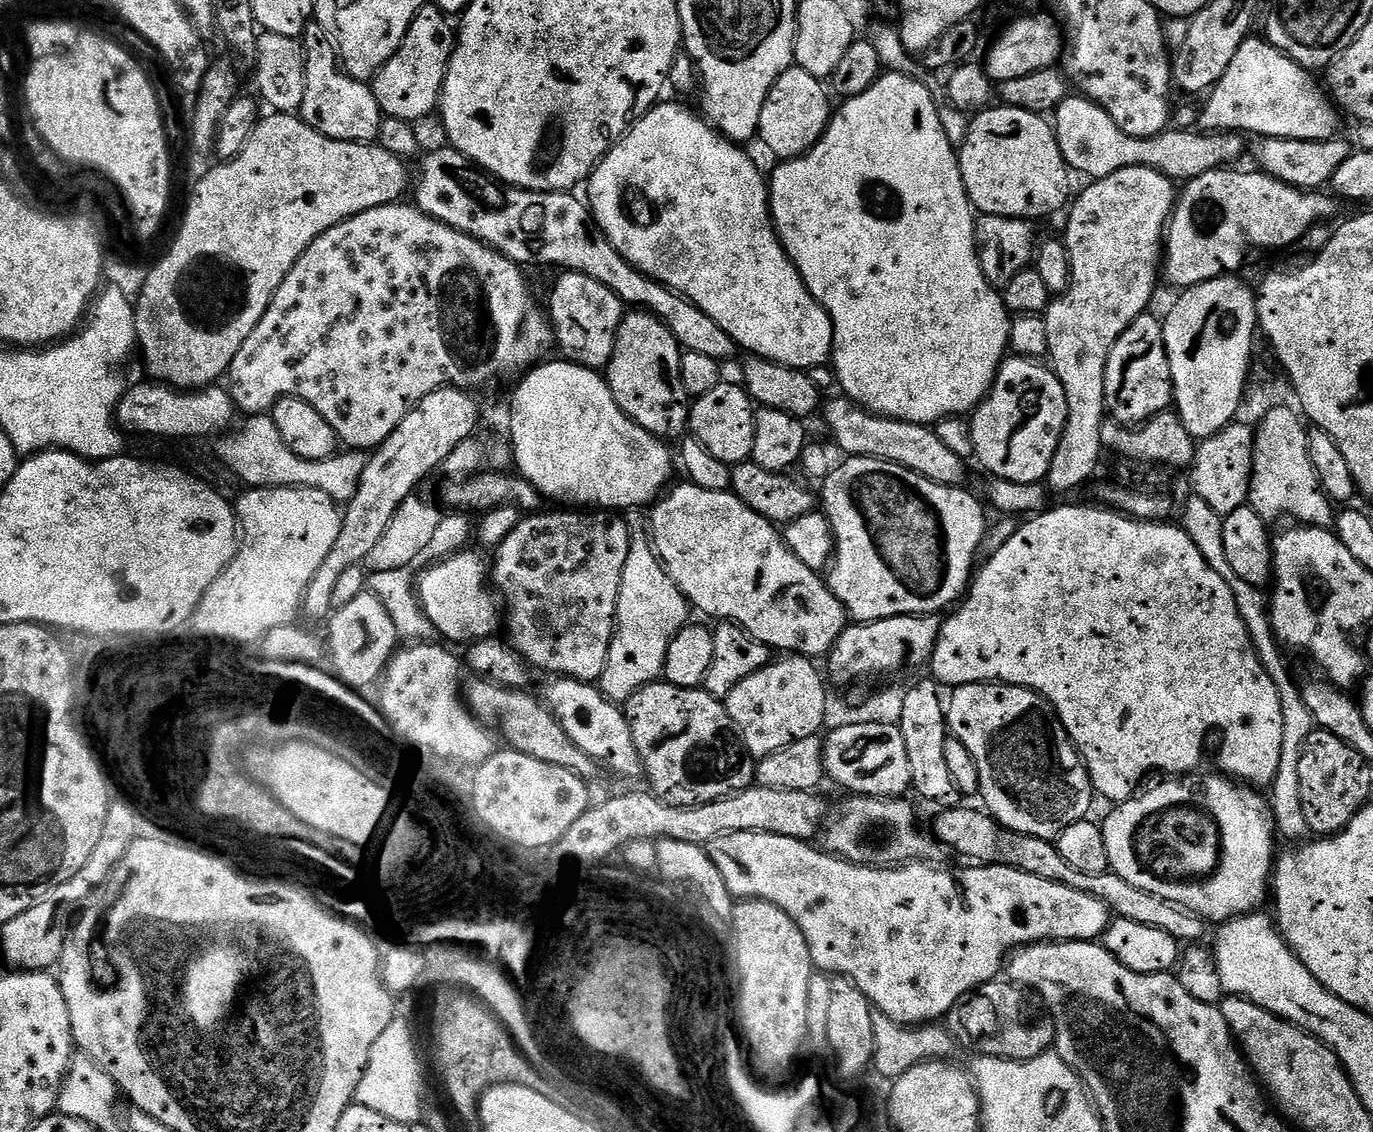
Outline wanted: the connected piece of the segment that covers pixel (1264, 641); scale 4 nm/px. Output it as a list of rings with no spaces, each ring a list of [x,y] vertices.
[[[1193,494],[1188,498],[1179,523],[1190,538],[1190,542],[1194,542],[1194,546],[1198,546],[1198,554],[1202,554],[1202,558],[1206,558],[1210,570],[1214,570],[1214,574],[1219,574],[1226,582],[1226,586],[1230,586],[1230,590],[1234,594],[1234,602],[1238,606],[1238,614],[1242,618],[1242,622],[1246,622],[1246,630],[1252,635],[1252,647],[1255,648],[1266,674],[1270,674],[1270,678],[1278,690],[1278,698],[1282,702],[1282,758],[1278,762],[1276,777],[1270,785],[1270,791],[1272,791],[1270,807],[1279,835],[1281,837],[1289,836],[1292,842],[1300,842],[1309,835],[1309,831],[1306,813],[1302,810],[1302,789],[1300,789],[1298,779],[1298,762],[1302,758],[1306,738],[1310,738],[1310,734],[1316,728],[1316,723],[1310,710],[1306,710],[1301,685],[1299,683],[1296,685],[1291,670],[1284,665],[1283,654],[1285,655],[1285,653],[1272,633],[1270,606],[1266,601],[1265,593],[1263,596],[1260,593],[1263,591],[1255,584],[1242,582],[1242,578],[1238,578],[1238,574],[1234,574],[1234,569],[1226,558],[1226,546],[1222,546],[1224,517],[1220,516],[1219,512],[1214,510],[1209,503],[1204,502],[1202,498]]]

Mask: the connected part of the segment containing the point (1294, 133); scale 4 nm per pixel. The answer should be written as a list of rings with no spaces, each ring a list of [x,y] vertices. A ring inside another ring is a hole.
[[[1249,38],[1238,46],[1234,62],[1230,62],[1226,74],[1207,93],[1208,101],[1200,112],[1200,128],[1205,133],[1253,132],[1256,138],[1333,139],[1339,133],[1336,131],[1340,128],[1341,113],[1321,81],[1319,84],[1309,69],[1291,60],[1267,39],[1256,39]]]

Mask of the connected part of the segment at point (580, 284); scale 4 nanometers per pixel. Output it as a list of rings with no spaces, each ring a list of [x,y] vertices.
[[[565,271],[552,288],[550,319],[558,352],[565,361],[595,370],[607,369],[614,354],[618,326],[622,322],[626,305],[602,282],[581,272]]]

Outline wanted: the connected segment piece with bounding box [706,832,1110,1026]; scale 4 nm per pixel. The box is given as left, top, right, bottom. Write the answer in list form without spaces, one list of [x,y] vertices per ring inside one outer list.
[[[731,832],[725,836],[719,836],[710,841],[706,847],[708,856],[718,866],[726,886],[731,890],[733,897],[751,898],[753,900],[769,900],[774,906],[778,906],[783,912],[788,912],[790,918],[802,930],[806,942],[812,947],[813,965],[821,973],[835,974],[840,978],[850,978],[852,983],[866,994],[866,998],[874,1005],[881,1017],[889,1016],[896,1026],[928,1026],[931,1020],[947,1017],[948,1012],[968,992],[973,992],[982,984],[993,983],[996,976],[1001,975],[1006,961],[1013,950],[1019,950],[1030,944],[1042,944],[1045,942],[1063,942],[1066,940],[1086,940],[1096,942],[1104,935],[1110,923],[1110,909],[1098,898],[1086,894],[1082,890],[1074,890],[1065,884],[1050,882],[1046,878],[1038,878],[1029,872],[1023,872],[1017,868],[1011,868],[1005,864],[985,864],[983,866],[964,866],[960,877],[947,872],[944,868],[936,868],[932,862],[913,862],[890,868],[877,868],[866,864],[851,864],[849,860],[841,860],[839,856],[833,856],[827,850],[813,845],[806,840],[798,838],[786,838],[769,832]]]

